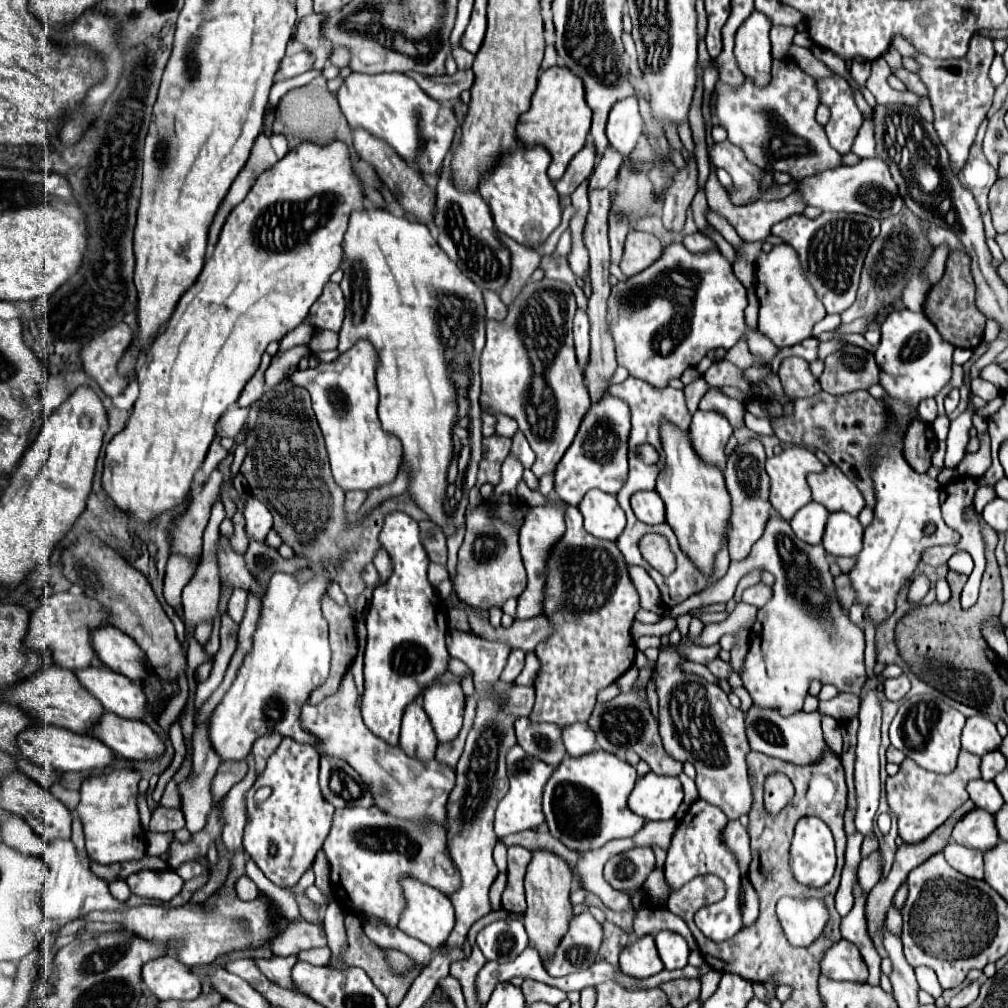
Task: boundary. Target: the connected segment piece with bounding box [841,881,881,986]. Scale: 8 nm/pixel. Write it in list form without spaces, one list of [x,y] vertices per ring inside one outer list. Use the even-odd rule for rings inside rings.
[[[855,881],[853,885],[853,897],[855,897],[855,905],[853,909],[849,911],[849,915],[843,917],[841,921],[841,935],[843,939],[851,941],[857,945],[857,949],[861,951],[867,967],[869,967],[869,979],[867,983],[871,983],[873,986],[880,985],[881,969],[881,957],[867,933],[867,919],[865,919],[865,903],[867,903],[867,891],[861,889],[859,881]]]

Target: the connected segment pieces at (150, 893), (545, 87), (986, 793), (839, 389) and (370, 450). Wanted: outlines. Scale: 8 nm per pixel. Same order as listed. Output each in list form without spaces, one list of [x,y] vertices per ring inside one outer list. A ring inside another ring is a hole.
[[[141,869],[133,875],[129,875],[125,881],[127,881],[131,893],[145,895],[145,897],[157,897],[161,901],[173,899],[185,883],[173,869],[165,869],[165,871]]]
[[[551,67],[539,75],[537,89],[531,97],[531,107],[519,117],[517,139],[525,147],[541,145],[551,153],[553,163],[551,163],[549,179],[557,181],[563,177],[569,161],[585,145],[589,127],[591,127],[591,109],[585,103],[585,91],[581,79],[573,75],[567,67]]]
[[[977,779],[977,781],[971,781],[967,785],[967,793],[971,797],[971,801],[979,807],[979,809],[985,809],[989,813],[995,813],[997,809],[1003,807],[1003,797],[997,789],[997,785],[993,781],[983,781],[983,779]]]
[[[847,345],[825,359],[825,371],[819,377],[821,389],[831,395],[845,395],[857,389],[869,389],[879,383],[875,357],[859,347]]]
[[[359,341],[331,363],[297,371],[289,379],[313,395],[313,409],[323,431],[335,483],[346,493],[345,511],[357,513],[371,489],[393,483],[401,465],[401,443],[381,429],[377,417],[379,393],[375,385],[377,353],[371,343]],[[361,489],[361,491],[355,491]]]

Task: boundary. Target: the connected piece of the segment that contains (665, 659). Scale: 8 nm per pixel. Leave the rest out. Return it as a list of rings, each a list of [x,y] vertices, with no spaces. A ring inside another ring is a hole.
[[[679,645],[659,647],[659,657],[655,663],[657,675],[651,677],[651,681],[655,683],[655,691],[659,697],[659,735],[663,739],[663,747],[673,759],[691,761],[695,765],[697,769],[695,783],[697,783],[701,799],[705,799],[711,805],[717,805],[729,819],[739,819],[741,815],[747,815],[753,805],[751,785],[747,779],[747,761],[745,761],[747,753],[751,751],[747,733],[745,733],[745,717],[741,709],[735,709],[729,703],[727,693],[719,685],[707,683],[703,677],[695,673],[685,673],[681,669],[683,661],[685,661],[685,655],[679,649]]]

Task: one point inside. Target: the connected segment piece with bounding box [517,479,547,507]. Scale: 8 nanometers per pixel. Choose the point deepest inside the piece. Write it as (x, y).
(533, 498)

